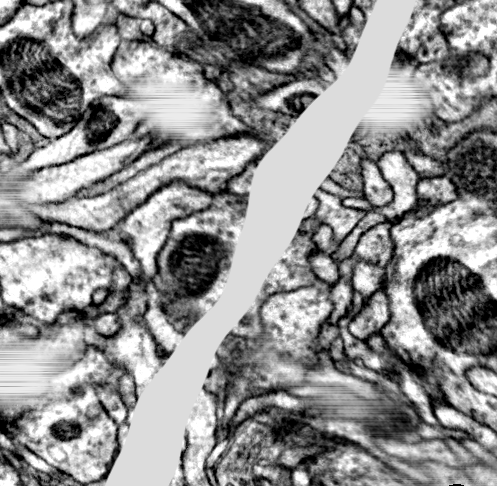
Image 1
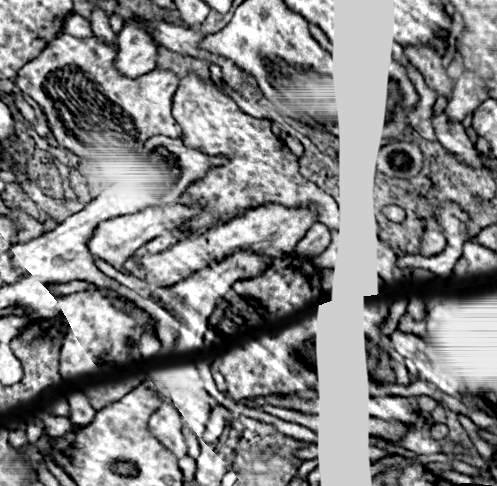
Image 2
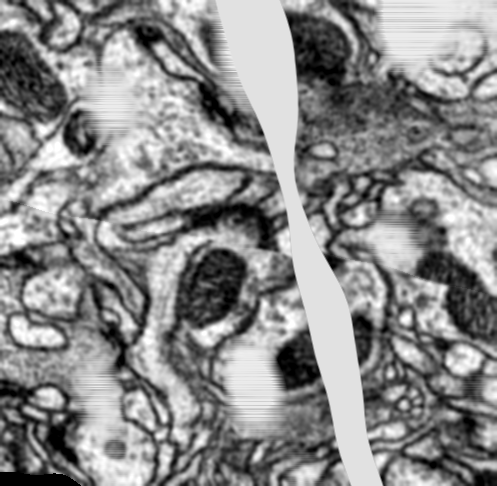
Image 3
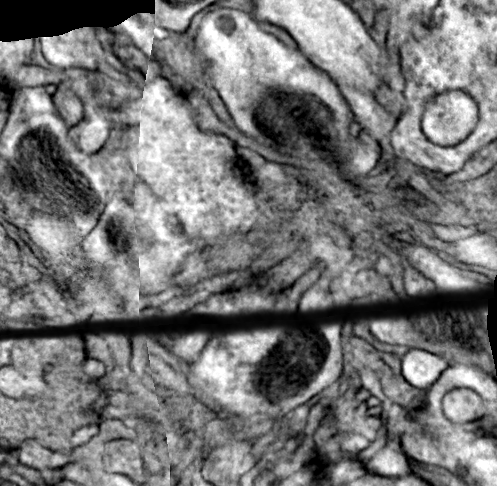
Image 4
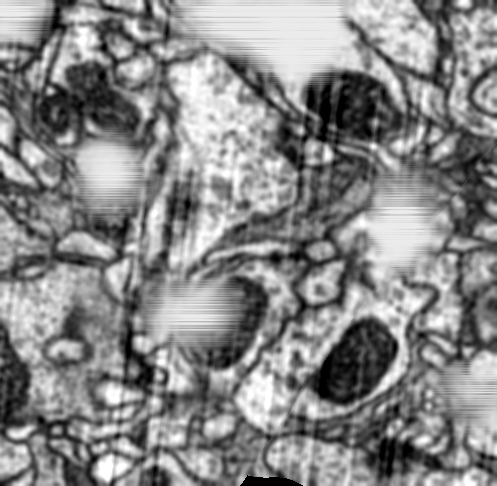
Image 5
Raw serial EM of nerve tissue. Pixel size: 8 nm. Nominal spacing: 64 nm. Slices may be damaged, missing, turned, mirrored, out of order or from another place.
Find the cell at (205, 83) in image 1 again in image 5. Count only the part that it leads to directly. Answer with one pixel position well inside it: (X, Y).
(226, 171)

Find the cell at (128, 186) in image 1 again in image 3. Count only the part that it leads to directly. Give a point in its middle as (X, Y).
(209, 186)

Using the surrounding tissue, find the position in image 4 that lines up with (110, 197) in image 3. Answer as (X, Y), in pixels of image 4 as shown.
(145, 264)

